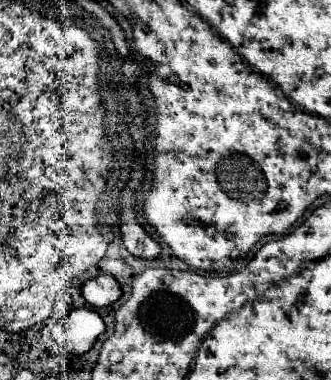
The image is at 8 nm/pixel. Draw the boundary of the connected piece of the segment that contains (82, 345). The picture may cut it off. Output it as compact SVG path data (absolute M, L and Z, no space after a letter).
M90 307L72 309L64 319L64 341L62 347L68 353L82 355L92 349L96 339L106 331L102 317Z

